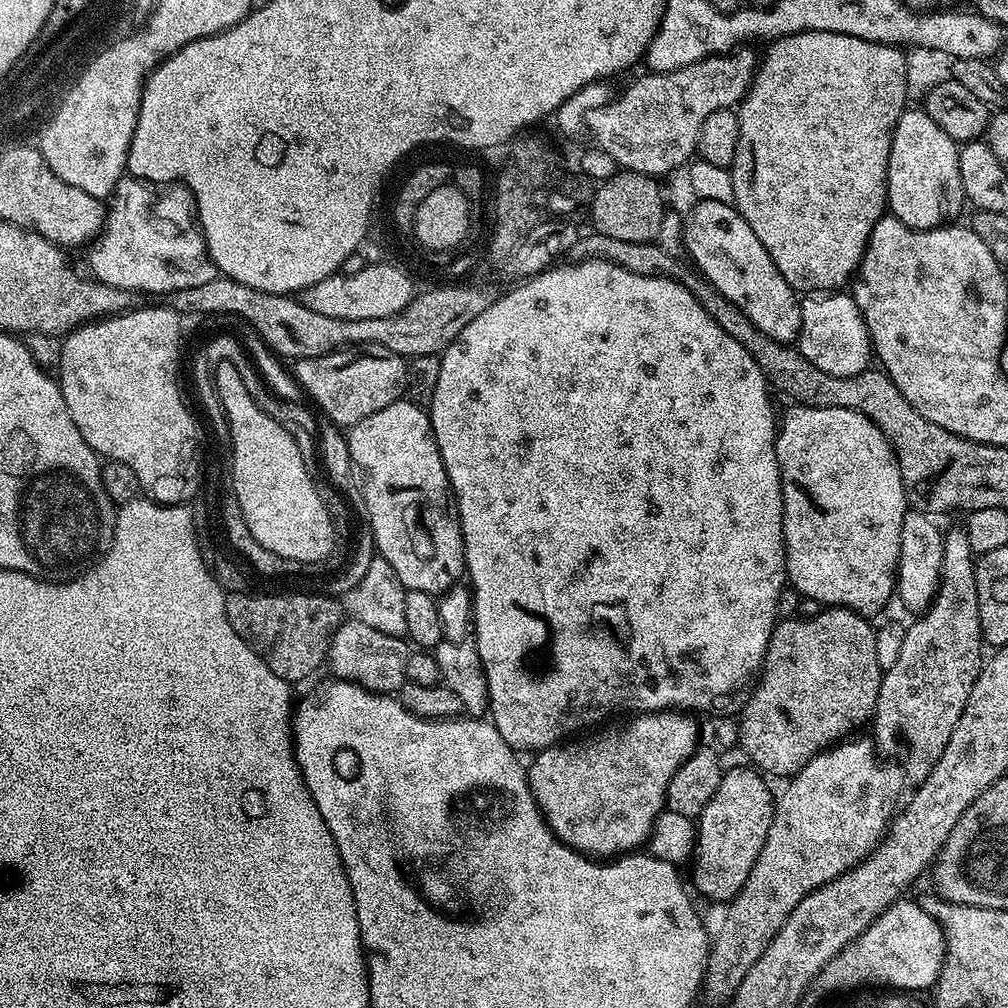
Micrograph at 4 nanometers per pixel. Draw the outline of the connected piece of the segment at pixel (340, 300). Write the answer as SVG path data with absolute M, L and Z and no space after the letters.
M365 263L358 274L345 276L337 274L322 282L314 282L314 286L305 288L302 301L314 314L327 314L330 318L342 320L358 320L360 318L386 318L397 316L397 309L408 299L408 281L394 270L394 265Z

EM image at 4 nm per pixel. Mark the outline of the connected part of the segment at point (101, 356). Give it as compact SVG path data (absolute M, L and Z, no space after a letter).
M133 306L126 312L118 312L114 316L106 316L80 325L63 337L64 345L60 348L58 383L62 390L62 398L66 398L66 410L70 410L70 418L74 418L74 426L78 426L78 434L82 434L82 438L86 438L86 442L96 451L97 456L105 461L117 460L130 466L130 470L134 470L137 480L144 486L148 484L156 486L160 483L162 476L169 476L172 472L176 472L177 461L181 460L180 448L184 445L185 437L189 436L189 419L193 413L184 405L176 382L176 363L180 360L180 320L181 317L171 306L164 306L164 308Z

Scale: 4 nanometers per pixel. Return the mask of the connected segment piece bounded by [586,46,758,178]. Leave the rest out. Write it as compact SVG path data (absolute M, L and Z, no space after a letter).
M752 46L733 48L723 56L707 56L685 68L673 72L649 71L648 76L640 76L620 97L609 99L600 108L590 110L586 125L599 133L602 150L616 160L621 169L641 172L647 176L664 178L667 172L675 168L683 169L693 159L697 151L696 143L702 130L702 122L719 108L735 109L743 100L752 79L756 77L758 56Z

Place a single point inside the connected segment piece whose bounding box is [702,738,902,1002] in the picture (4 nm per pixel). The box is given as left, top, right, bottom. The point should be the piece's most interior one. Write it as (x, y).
(832, 813)

